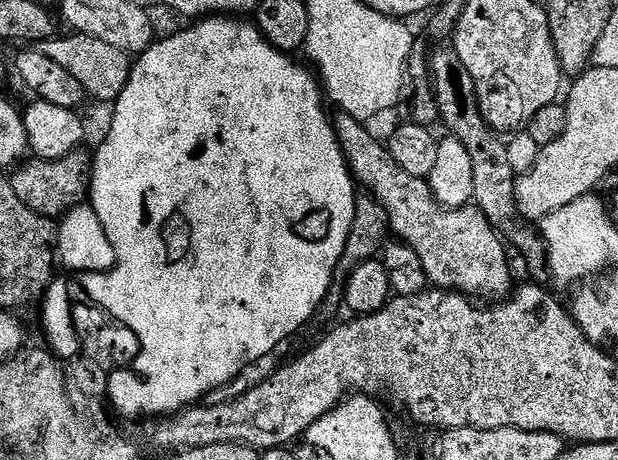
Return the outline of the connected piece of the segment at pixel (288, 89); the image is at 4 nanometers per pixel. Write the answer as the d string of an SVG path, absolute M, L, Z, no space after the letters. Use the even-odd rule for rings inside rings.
M198 21L191 31L178 31L174 39L159 38L153 42L149 48L133 60L128 85L124 85L124 93L114 100L112 110L114 116L110 119L110 132L106 135L106 140L98 147L94 159L92 155L92 170L88 184L88 203L94 208L96 217L100 217L100 225L104 225L104 233L108 233L108 241L112 241L114 250L114 268L101 273L86 273L81 276L80 283L88 286L90 296L102 302L103 312L108 313L114 319L134 319L133 338L139 345L139 356L136 365L132 369L122 373L116 373L111 377L111 393L108 396L108 403L111 403L122 415L127 415L130 419L138 419L141 415L154 415L153 417L165 417L180 411L185 411L188 407L193 407L205 397L209 391L217 392L225 383L231 383L237 375L249 372L253 363L261 361L265 355L270 355L277 349L278 343L285 339L290 339L314 314L318 307L325 304L328 289L336 283L336 265L342 256L342 246L344 241L348 241L348 229L350 228L350 217L352 214L352 194L350 195L350 183L352 187L352 176L349 167L344 165L342 146L337 143L333 126L328 125L328 115L318 104L318 91L320 95L320 83L317 78L312 77L298 63L286 63L287 56L271 47L267 39L263 39L261 31L257 30L253 22L250 23L214 23L218 21Z

